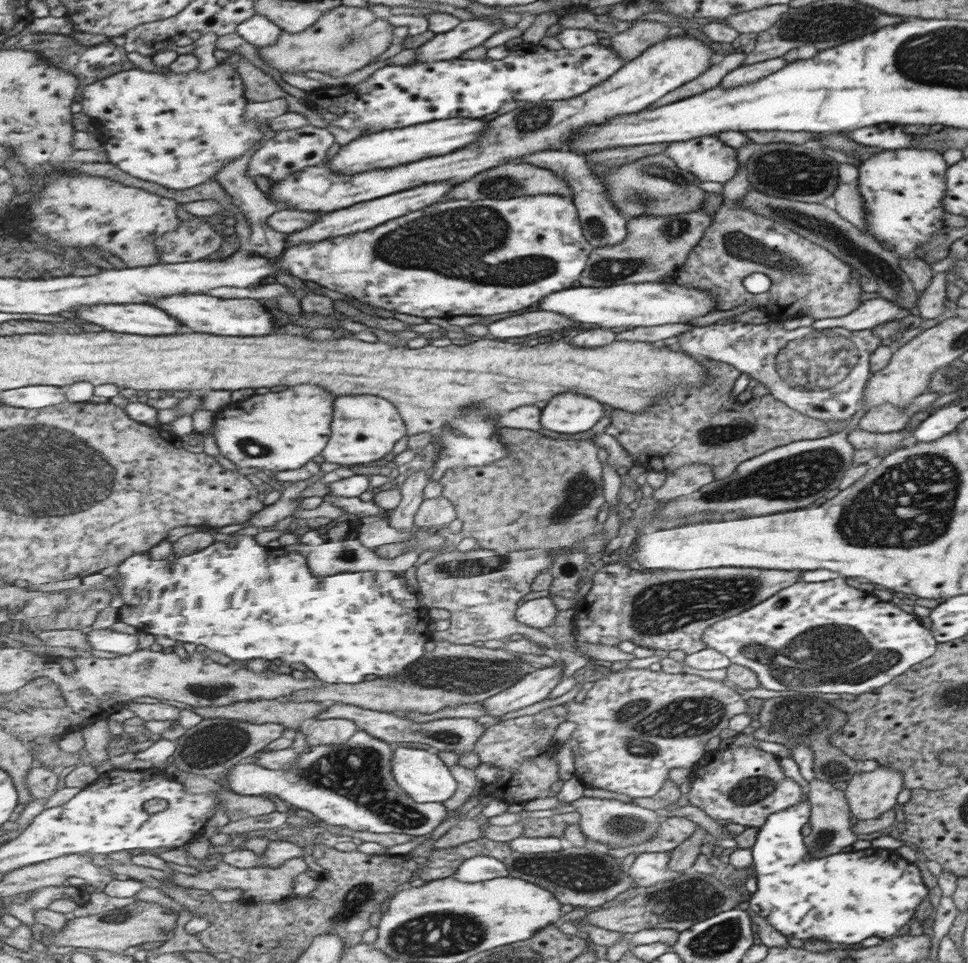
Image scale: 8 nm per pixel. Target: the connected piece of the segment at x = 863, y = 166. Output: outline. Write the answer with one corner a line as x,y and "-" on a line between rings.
891,150
891,152
879,152
865,162
859,164
858,193
863,201
865,209
865,227
867,234
880,244
891,246
892,253
900,258
915,257
913,251
931,239
933,233
943,229
943,214
945,208
941,201
946,196
946,170
948,166
943,161
941,153
933,150

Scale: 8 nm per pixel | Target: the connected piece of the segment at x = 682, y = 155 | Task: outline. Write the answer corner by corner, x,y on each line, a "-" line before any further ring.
695,137
667,143
663,151
677,168
691,173
700,182
723,184
738,172
735,149
717,137

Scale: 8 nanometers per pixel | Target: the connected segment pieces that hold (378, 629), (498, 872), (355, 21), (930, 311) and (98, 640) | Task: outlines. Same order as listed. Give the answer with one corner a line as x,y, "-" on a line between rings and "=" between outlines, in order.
230,534
232,537
235,538
236,540
236,545
237,548
229,548
230,544
226,544
225,542
220,542
220,541
214,541
214,543
211,546
208,546
207,548
204,548
203,550
200,550
199,552
194,552
193,554
190,554
189,556
180,556
178,558
175,558
174,561
167,561
166,560
153,560
149,557
148,553
142,553
137,554
137,556
131,556
131,558
128,558
123,564
120,564
118,566
118,570
116,571
116,579
119,581
118,583
116,582
116,586
118,586
118,591
121,594
121,598
123,598
123,603
124,605
119,608
120,609
120,620
126,624
129,624
131,626
134,626
137,628
139,632
146,632
147,634
152,634
153,636
157,634
162,634
163,636
167,636
169,638
173,638
173,640
179,640
182,643
191,643
191,644
196,644
199,646
200,649
204,649
206,651
208,650
215,650
217,652
222,652
223,654
229,656
231,659
233,659
235,662
247,662
253,658
264,658
265,660
277,660
279,658
283,658
283,662
303,662
305,666
311,672
313,672
319,679
321,679
325,684
346,684
346,685
357,685
360,684
361,682
364,682
367,678
381,678
385,679
385,682
395,682
395,678
401,674
401,670
404,668
407,668
409,664
413,664
415,660
420,660
419,658
423,658
427,656
427,651
425,650
425,642
428,640
431,640
430,633
427,628
429,628
429,623
431,622
431,617
429,617
429,609
427,607
421,606
419,604
419,598
415,596
415,593
409,592
409,588
407,588
407,580
405,580
405,576
402,573
397,573
397,572
389,572
389,571
367,571
367,572
342,572
339,574
334,574
333,576
326,576
326,577
319,577
317,578
316,576
307,576
305,574
305,570
303,570
303,574
301,574
301,578
297,578
297,582
293,582
293,568
303,568
303,566
307,566
307,560
305,558
301,558
299,562
291,562
291,552
281,552
281,554
277,554
277,556
273,556
271,558
271,548
267,550
265,546
259,546
257,544
257,540
253,536
246,536
246,535
237,535
233,536
=
474,856
465,860
457,869
454,877
461,882
483,882
492,878
507,876
510,872
505,865
490,856
=
341,5
326,12
304,32
293,34
284,31
275,44
257,50
265,62
281,72
303,75
303,72
316,70
329,76
347,76
369,65
396,42
393,30
393,24
377,18
369,6
360,8
=
939,272
931,278
929,285
920,292
916,302
914,313
918,314
921,319
937,318
940,314
945,314
943,301
945,296
945,272
=
109,627
86,630
86,641
92,649
115,652
118,655
133,654
139,648
139,636
116,632

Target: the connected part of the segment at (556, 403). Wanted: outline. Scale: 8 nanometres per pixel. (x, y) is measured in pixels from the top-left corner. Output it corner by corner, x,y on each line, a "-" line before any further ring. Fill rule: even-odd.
562,392
541,405
539,424
551,432
585,432
603,416
601,404
576,392

